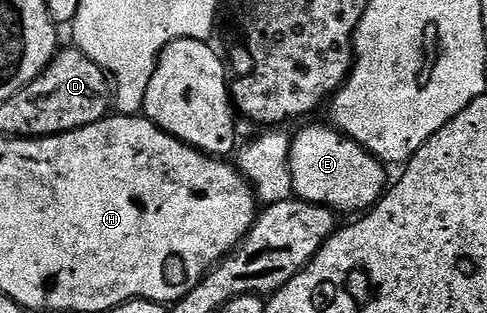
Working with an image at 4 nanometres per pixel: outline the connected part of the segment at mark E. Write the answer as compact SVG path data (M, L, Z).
M307 126L294 133L290 146L290 178L292 193L311 204L322 204L332 211L363 212L378 203L386 191L386 167L371 152L338 129Z

